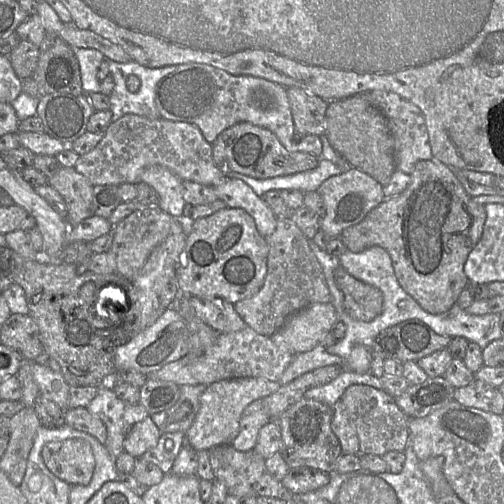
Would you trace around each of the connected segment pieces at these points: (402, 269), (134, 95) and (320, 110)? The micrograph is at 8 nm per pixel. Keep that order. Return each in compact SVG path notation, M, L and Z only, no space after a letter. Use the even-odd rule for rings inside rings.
M435 159L418 161L408 186L400 194L385 198L359 223L342 231L340 239L348 251L362 252L379 246L389 254L395 276L402 289L426 312L441 314L449 310L468 286L464 264L480 240L486 221L484 205L473 201L449 166Z
M109 60L109 71L114 79L114 89L109 95L111 121L114 122L126 114L136 114L150 119L161 118L155 103L156 86L160 80L174 72L177 66L149 68L133 60L127 63ZM130 75L140 79L140 87L135 92L129 91L126 85Z
M298 87L287 88L292 117L294 121L295 142L307 135L318 137L326 133L326 110L329 101Z

